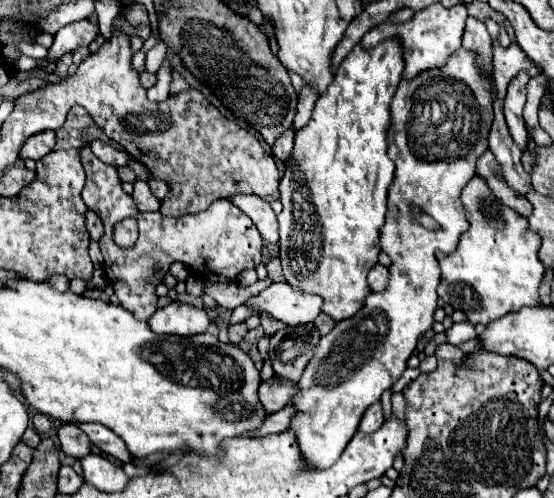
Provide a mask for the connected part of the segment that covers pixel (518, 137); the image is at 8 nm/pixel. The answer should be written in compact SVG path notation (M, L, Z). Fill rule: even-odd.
M520 71L508 83L508 91L506 91L506 97L504 97L504 117L506 117L510 133L512 133L512 137L518 143L520 149L524 149L526 143L528 143L528 133L524 129L524 119L522 119L528 79L530 79L530 75L526 71Z

